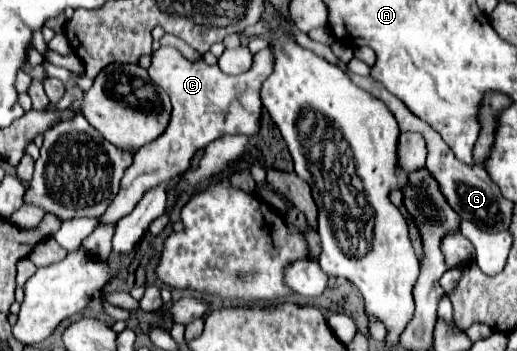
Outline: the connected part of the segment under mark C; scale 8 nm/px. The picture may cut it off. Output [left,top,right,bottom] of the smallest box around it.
[102,48,272,224]

